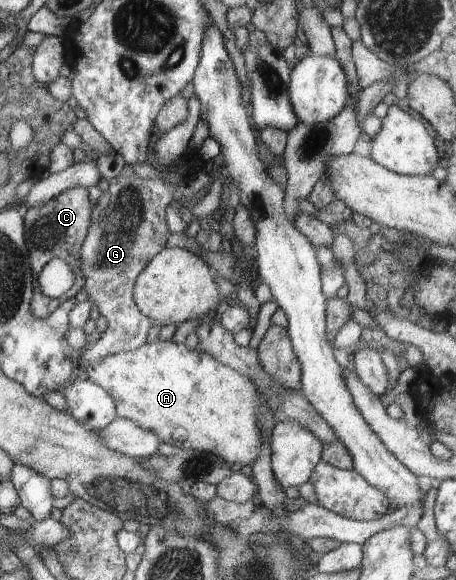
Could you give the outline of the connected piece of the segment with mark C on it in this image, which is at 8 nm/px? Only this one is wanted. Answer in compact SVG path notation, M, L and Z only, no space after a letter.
M73 187L65 192L59 194L55 198L52 198L45 205L40 207L33 207L28 209L24 215L24 229L25 229L25 240L27 241L28 257L30 258L30 267L33 268L32 274L39 274L43 267L52 258L58 258L64 260L69 264L69 266L74 270L75 282L74 285L60 296L59 300L56 298L49 298L48 296L41 295L37 296L37 286L35 286L35 296L33 295L32 301L30 302L31 310L37 318L47 317L52 310L58 307L58 301L66 301L67 299L73 299L75 295L84 288L85 277L83 273L80 272L80 250L82 249L82 244L84 238L87 234L87 229L89 228L89 216L92 215L92 204L89 201L88 188L85 187Z

